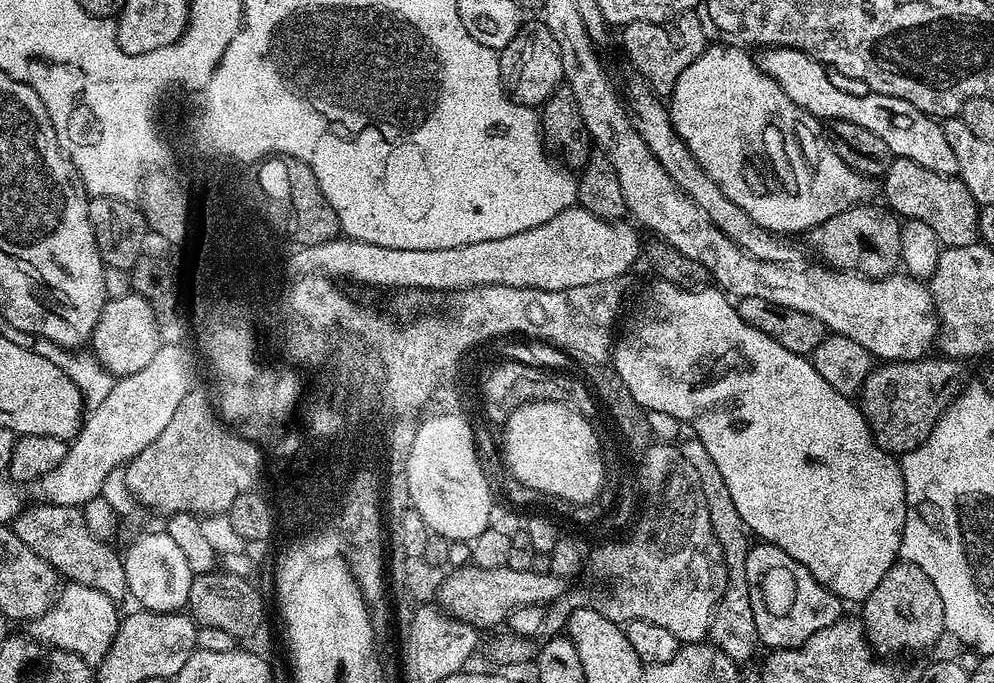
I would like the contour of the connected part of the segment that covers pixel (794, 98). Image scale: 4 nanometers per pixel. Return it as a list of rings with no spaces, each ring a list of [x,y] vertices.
[[[765,47],[761,52],[764,53],[758,56],[760,69],[778,82],[790,102],[794,102],[811,116],[824,122],[858,122],[858,126],[874,130],[874,134],[878,134],[878,138],[882,138],[882,142],[890,146],[893,157],[910,158],[910,162],[918,162],[918,166],[926,166],[928,170],[934,170],[943,176],[957,175],[958,158],[954,158],[954,150],[950,150],[950,142],[946,142],[946,134],[939,119],[927,116],[922,110],[910,106],[910,102],[902,102],[902,98],[869,91],[865,91],[864,96],[847,92],[831,80],[833,77],[825,65],[797,48]]]

